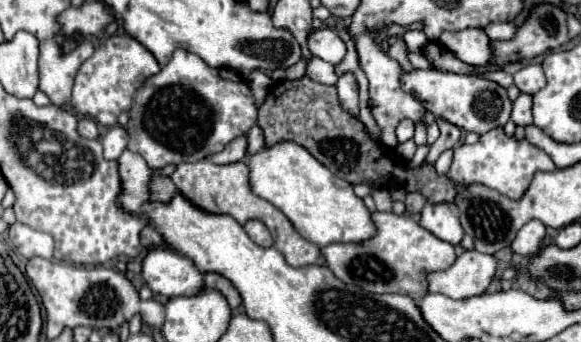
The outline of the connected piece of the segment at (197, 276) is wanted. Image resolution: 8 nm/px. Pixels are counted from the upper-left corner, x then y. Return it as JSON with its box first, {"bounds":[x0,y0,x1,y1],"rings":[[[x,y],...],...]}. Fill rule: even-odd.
{"bounds":[143,248,203,296],"rings":[[[151,248],[143,258],[143,280],[157,294],[191,296],[203,288],[203,274],[193,262],[169,248]]]}

